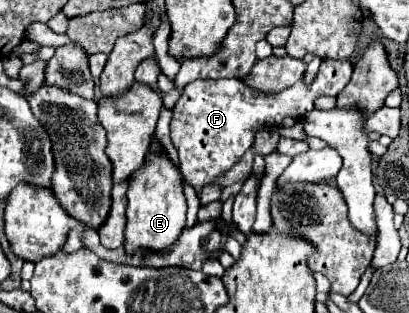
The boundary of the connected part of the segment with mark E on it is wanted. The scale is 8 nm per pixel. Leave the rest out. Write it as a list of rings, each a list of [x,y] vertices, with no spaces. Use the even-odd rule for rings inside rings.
[[[159,145],[157,153],[151,149],[147,151],[145,163],[133,173],[133,179],[129,179],[127,199],[129,199],[127,229],[125,229],[125,245],[123,245],[127,253],[133,253],[137,247],[161,251],[177,241],[177,237],[185,227],[187,201],[183,193],[181,171],[169,159],[163,145]]]

